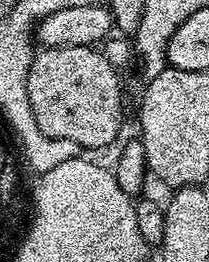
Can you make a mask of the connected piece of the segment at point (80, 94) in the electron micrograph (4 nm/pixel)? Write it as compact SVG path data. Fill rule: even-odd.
M49 50L34 55L27 74L27 93L39 129L50 138L77 142L82 149L107 146L116 138L123 121L121 80L117 76L118 69L93 50L84 54Z

